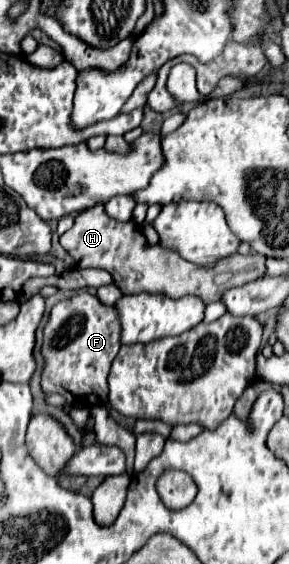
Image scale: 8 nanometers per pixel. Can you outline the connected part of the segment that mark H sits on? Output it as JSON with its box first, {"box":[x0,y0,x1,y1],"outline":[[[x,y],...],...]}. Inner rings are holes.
{"box":[61,205,267,303],"outline":[[[95,205],[87,211],[81,211],[75,217],[75,223],[69,231],[61,235],[61,247],[73,257],[75,265],[81,269],[101,267],[111,273],[113,283],[119,287],[123,295],[133,293],[161,293],[167,297],[183,297],[195,295],[203,303],[221,301],[221,295],[227,287],[235,287],[235,283],[247,283],[249,277],[257,279],[267,273],[265,257],[259,253],[249,255],[229,255],[215,263],[215,267],[201,267],[187,259],[183,259],[175,249],[163,245],[149,245],[141,229],[135,221],[117,221],[105,213],[103,205]],[[249,265],[253,271],[249,273]]]}

